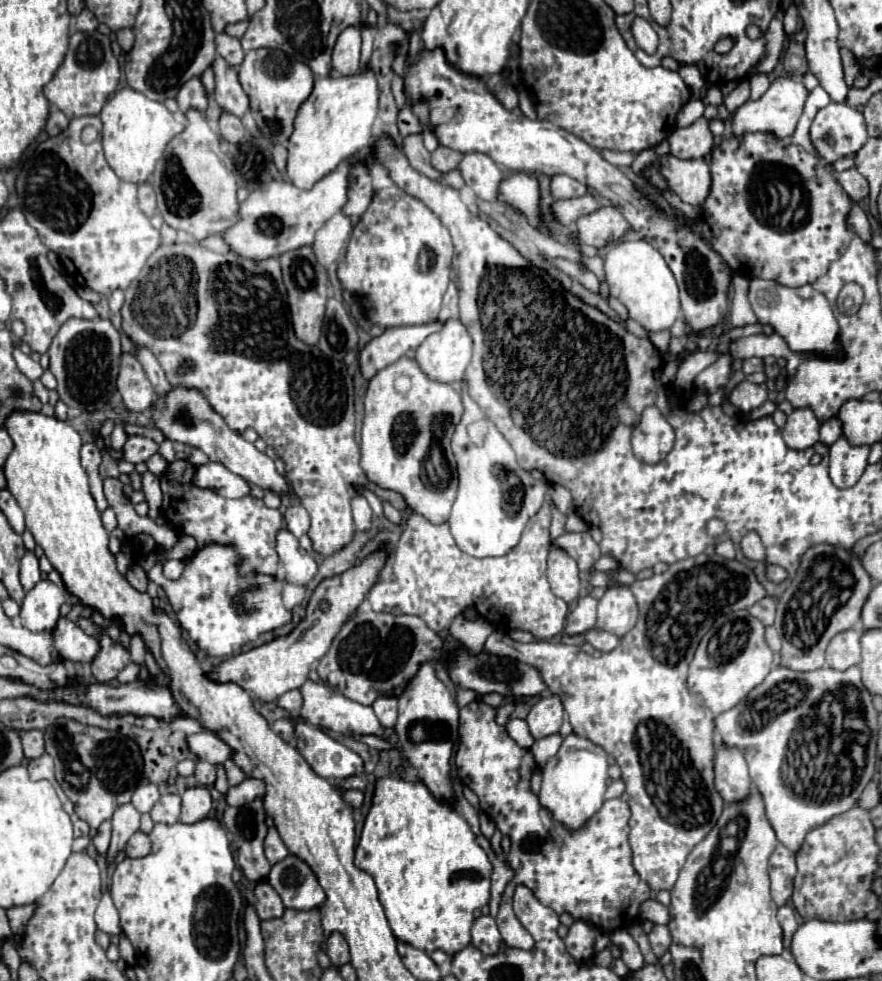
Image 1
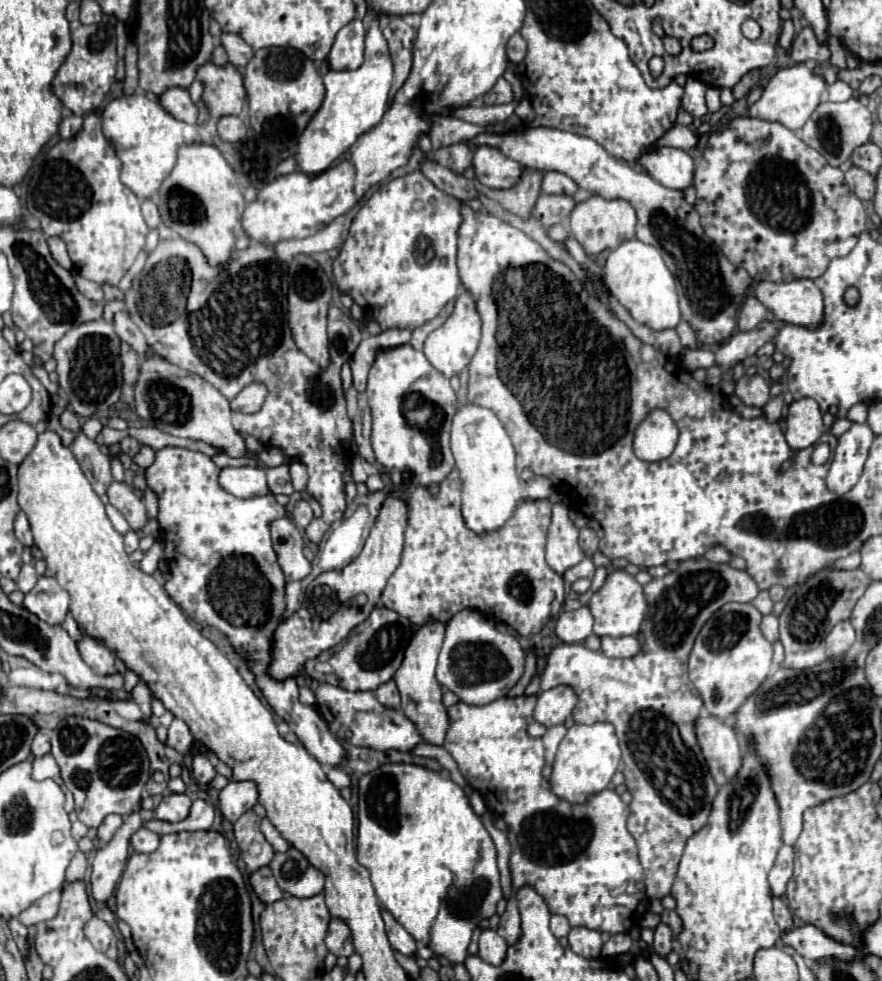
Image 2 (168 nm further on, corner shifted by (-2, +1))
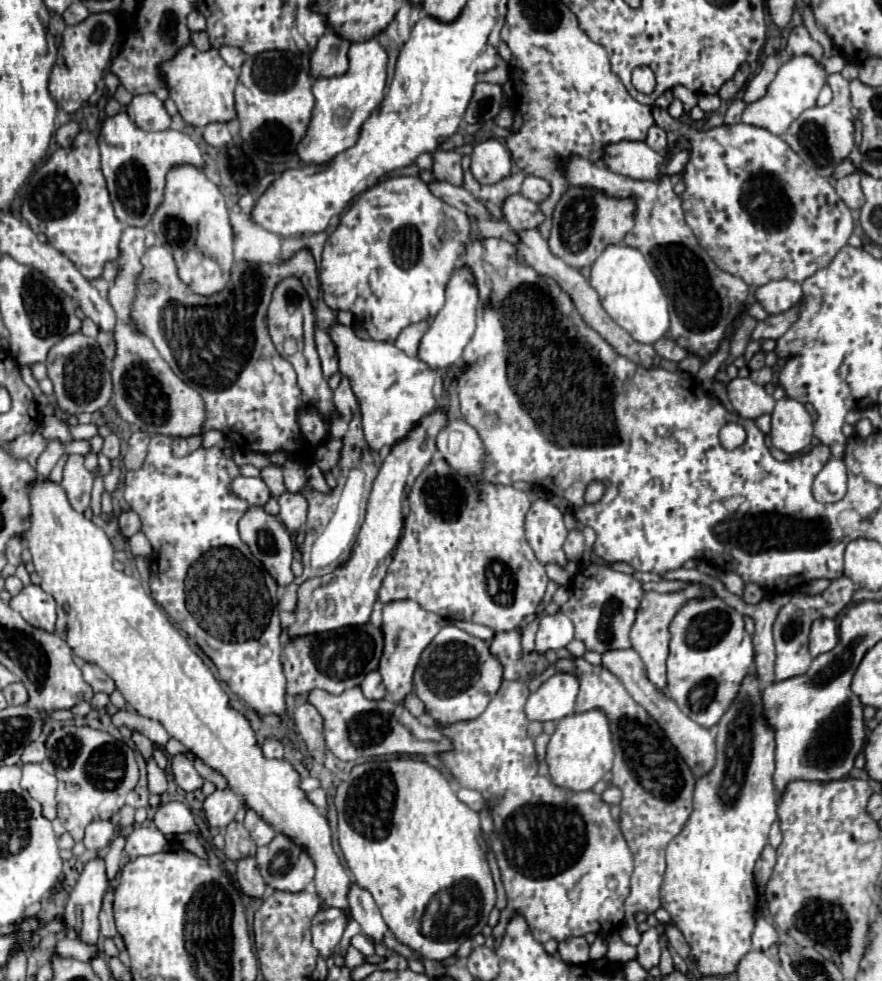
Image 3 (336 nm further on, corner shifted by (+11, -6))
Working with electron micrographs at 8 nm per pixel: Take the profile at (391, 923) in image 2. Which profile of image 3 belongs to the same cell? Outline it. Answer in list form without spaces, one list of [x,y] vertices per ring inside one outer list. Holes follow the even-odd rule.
[[[352,882],[350,890],[348,890],[348,906],[350,906],[352,918],[362,926],[362,934],[370,936],[372,940],[384,938],[384,932],[388,930],[388,926],[382,920],[382,914],[378,910],[372,894],[368,890],[356,886],[356,882]]]

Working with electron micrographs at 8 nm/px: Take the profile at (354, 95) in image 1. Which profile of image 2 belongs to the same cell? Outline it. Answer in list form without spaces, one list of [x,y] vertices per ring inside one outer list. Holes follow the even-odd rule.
[[[373,19],[371,27],[367,29],[365,45],[367,45],[365,61],[359,69],[355,71],[331,69],[323,77],[325,99],[297,141],[295,161],[299,165],[299,171],[305,175],[317,175],[329,169],[331,163],[339,159],[365,131],[371,131],[387,111],[387,97],[393,79],[393,63],[377,19]]]

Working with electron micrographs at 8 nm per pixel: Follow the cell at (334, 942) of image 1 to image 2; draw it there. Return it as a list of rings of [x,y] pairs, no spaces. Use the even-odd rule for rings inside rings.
[[[331,919],[325,945],[327,945],[327,949],[335,957],[341,957],[341,955],[343,957],[351,957],[355,953],[353,939],[351,939],[351,931],[349,931],[349,927],[341,919]]]

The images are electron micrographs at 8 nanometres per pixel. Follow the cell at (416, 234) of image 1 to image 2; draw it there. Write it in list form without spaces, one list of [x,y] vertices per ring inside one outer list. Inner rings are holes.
[[[413,171],[405,177],[383,183],[353,219],[349,237],[339,251],[339,257],[333,261],[337,287],[343,293],[351,295],[353,301],[363,307],[367,319],[377,321],[381,329],[399,327],[413,331],[423,323],[435,319],[443,305],[455,299],[461,289],[455,265],[457,229],[461,225],[459,207],[459,199],[439,191],[421,171]]]

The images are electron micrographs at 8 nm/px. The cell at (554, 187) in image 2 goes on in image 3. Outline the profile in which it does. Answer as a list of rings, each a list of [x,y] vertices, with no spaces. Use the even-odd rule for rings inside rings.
[[[526,176],[520,194],[532,202],[542,202],[550,194],[550,186],[546,180],[536,178],[536,176]]]

